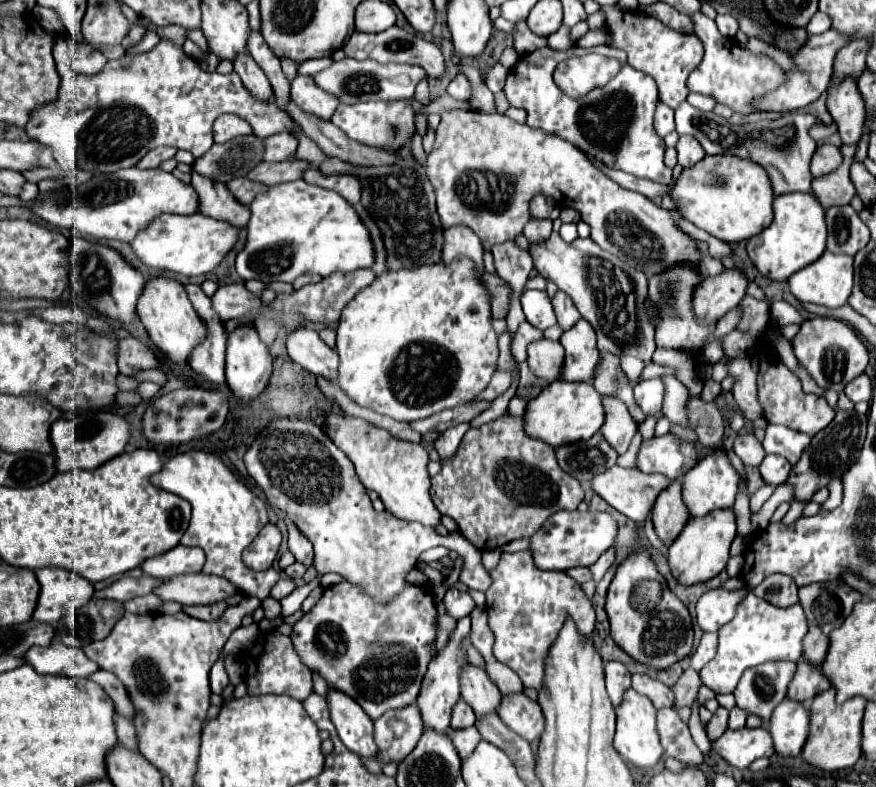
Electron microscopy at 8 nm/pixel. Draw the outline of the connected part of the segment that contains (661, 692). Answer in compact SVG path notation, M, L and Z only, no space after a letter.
M633 674L633 688L641 694L645 694L653 706L659 710L659 708L665 708L665 706L673 706L675 702L675 696L671 692L669 686L665 686L663 682L647 676L647 674Z

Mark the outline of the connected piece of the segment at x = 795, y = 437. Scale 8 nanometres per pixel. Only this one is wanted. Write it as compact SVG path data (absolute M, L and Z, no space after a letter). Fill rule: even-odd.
M771 424L765 432L763 448L765 454L779 454L789 460L791 466L795 466L803 454L803 450L809 446L811 436L805 436L803 432L793 432L785 426Z

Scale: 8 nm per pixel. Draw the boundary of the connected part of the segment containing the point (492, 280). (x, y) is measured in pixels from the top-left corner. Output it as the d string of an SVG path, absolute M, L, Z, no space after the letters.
M485 274L485 286L493 292L493 318L505 318L509 312L511 288L497 274Z

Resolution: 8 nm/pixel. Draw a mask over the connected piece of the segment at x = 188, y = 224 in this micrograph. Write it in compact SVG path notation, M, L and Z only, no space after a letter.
M199 212L191 216L161 214L143 232L137 234L131 246L147 266L173 270L183 276L203 276L221 264L221 260L235 248L237 240L239 230L229 222L215 220Z

